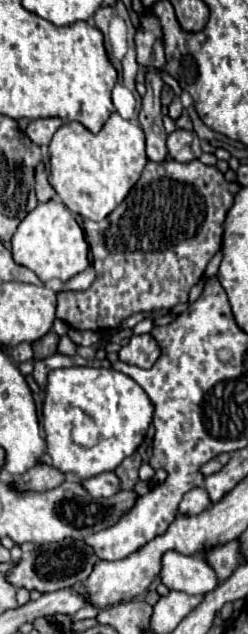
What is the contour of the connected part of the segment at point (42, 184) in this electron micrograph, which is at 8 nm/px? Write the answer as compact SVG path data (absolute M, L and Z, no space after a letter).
M43 162L38 163L38 167L36 167L35 170L34 190L36 195L38 195L38 201L40 201L40 203L50 201L50 199L56 194L56 191L52 189L52 185L48 183L48 176Z

